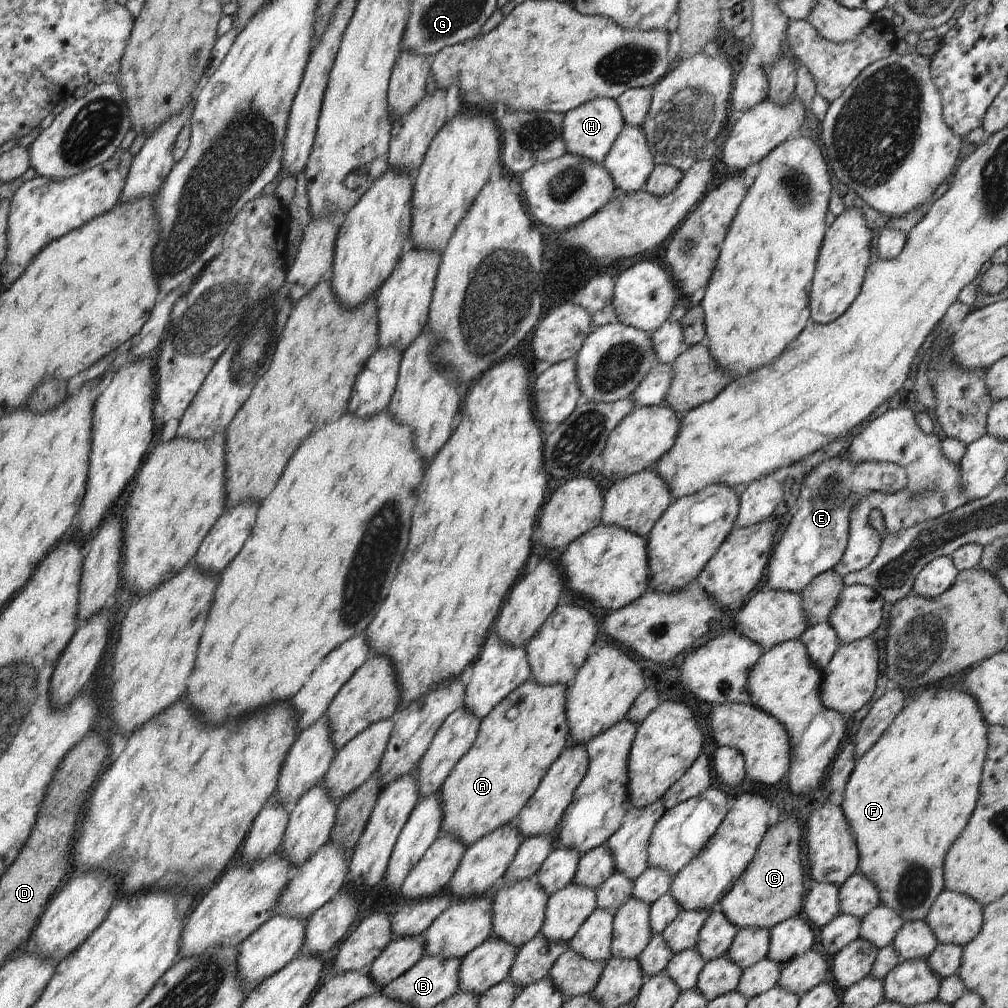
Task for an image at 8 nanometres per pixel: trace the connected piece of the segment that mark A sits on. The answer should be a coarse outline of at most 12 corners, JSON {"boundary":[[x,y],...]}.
{"boundary":[[530,678],[441,786],[441,834],[514,821],[568,746],[567,685]]}

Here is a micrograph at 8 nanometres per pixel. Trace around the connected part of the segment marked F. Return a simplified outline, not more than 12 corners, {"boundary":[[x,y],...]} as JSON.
{"boundary":[[908,699],[839,805],[857,872],[905,921],[944,890],[989,724]]}

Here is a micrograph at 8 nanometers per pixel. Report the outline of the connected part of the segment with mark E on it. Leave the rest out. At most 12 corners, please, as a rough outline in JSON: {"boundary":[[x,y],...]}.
{"boundary":[[841,456],[807,470],[763,586],[800,593],[844,556],[852,505],[904,468]]}

